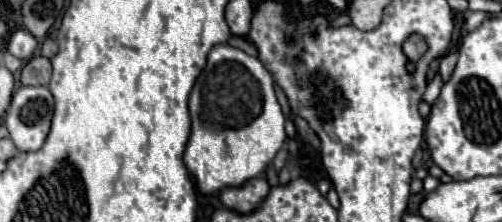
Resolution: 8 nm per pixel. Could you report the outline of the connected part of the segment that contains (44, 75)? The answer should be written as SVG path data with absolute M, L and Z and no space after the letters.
M37 55L21 71L23 85L49 85L51 79L51 61Z

